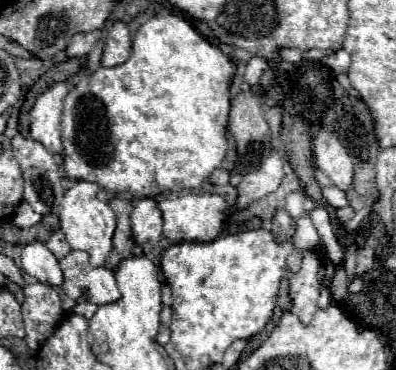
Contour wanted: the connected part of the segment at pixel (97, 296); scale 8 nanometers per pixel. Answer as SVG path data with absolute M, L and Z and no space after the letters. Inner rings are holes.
M71 251L59 261L59 265L65 275L65 283L61 289L73 301L91 301L95 305L107 305L121 297L113 271L105 267L91 267L89 255L85 251Z

